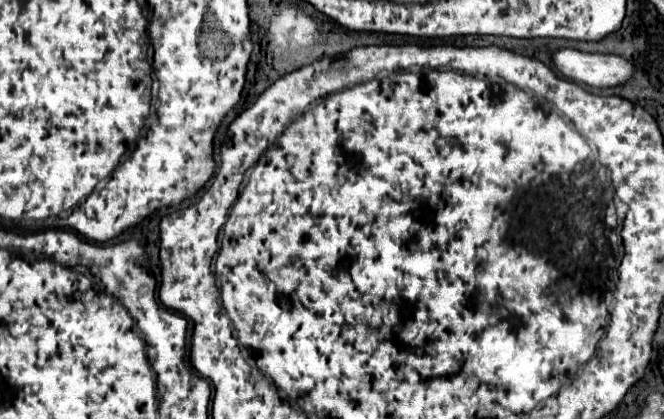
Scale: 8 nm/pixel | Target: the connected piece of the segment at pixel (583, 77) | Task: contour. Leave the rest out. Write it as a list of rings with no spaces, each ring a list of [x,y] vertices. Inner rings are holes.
[[[564,48],[558,50],[552,60],[566,78],[574,78],[574,82],[594,88],[620,86],[634,74],[634,64],[616,54],[586,54]]]

